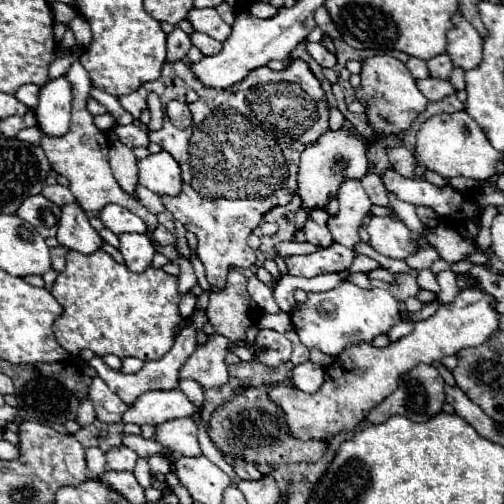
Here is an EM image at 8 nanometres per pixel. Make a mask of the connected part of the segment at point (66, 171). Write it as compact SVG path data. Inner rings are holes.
M76 58L66 74L68 81L72 85L73 99L72 99L72 122L70 122L70 130L66 132L66 136L60 138L52 138L52 136L42 136L40 146L46 152L46 158L50 160L52 170L56 170L58 174L66 176L70 180L70 190L76 196L76 202L80 202L80 206L86 212L100 212L106 204L120 204L124 208L128 208L130 212L134 212L136 216L140 216L150 234L158 228L158 220L152 212L148 212L138 200L134 200L134 196L126 194L120 184L116 182L116 178L112 176L110 164L108 164L108 140L106 134L102 130L98 130L92 122L92 114L86 110L86 100L92 88L90 82L90 74L86 72L86 68L80 64L80 60ZM100 142L106 142L106 148L100 146Z

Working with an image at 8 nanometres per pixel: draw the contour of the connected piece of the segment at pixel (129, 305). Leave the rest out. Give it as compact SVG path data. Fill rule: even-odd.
M104 250L90 256L68 252L66 268L58 274L52 296L64 308L64 314L54 322L54 334L58 344L72 356L88 348L100 358L114 354L118 358L134 356L144 362L158 360L172 348L174 334L184 320L178 310L178 276L154 266L136 274Z

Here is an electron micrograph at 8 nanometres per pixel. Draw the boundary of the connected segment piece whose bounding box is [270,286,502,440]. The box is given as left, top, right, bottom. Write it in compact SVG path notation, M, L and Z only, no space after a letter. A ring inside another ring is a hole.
M464 288L450 302L436 310L428 320L416 322L412 334L388 344L386 348L374 348L372 344L356 344L342 352L336 362L326 370L326 382L316 394L306 394L294 386L274 386L270 398L286 412L290 432L300 440L330 440L338 432L354 430L364 416L386 400L398 386L398 378L418 364L434 364L444 356L454 356L462 348L480 346L494 334L500 334L500 312L496 310L494 296L482 288Z

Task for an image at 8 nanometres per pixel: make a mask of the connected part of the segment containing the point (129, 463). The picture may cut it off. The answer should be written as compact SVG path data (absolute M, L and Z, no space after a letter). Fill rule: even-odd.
M118 446L118 448L112 448L106 452L108 470L114 470L114 472L132 472L136 460L138 460L136 452L132 452L126 446Z

